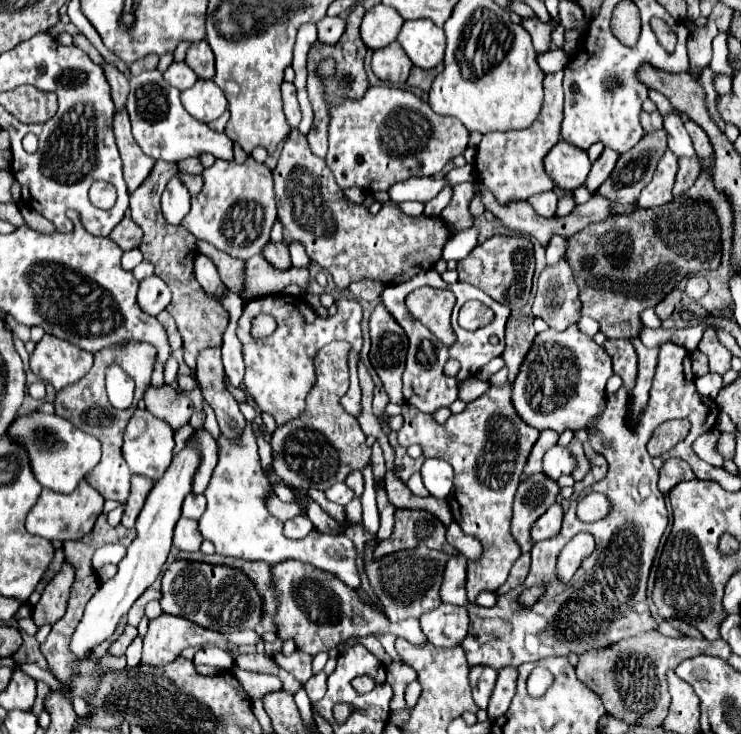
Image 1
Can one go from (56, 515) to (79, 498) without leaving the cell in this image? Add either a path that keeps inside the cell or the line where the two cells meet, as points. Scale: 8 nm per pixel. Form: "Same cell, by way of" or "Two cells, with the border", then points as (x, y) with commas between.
Same cell, by way of (71, 503)

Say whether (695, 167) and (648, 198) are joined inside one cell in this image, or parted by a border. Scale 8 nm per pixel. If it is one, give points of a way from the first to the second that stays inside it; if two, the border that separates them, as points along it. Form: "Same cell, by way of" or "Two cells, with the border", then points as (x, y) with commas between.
Two cells, with the border (674, 199), (674, 196), (672, 195), (672, 189), (679, 169), (680, 157)

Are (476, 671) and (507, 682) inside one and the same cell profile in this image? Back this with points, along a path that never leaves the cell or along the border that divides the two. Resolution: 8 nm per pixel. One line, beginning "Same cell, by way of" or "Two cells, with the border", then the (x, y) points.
Two cells, with the border (486, 710), (489, 705), (489, 700), (493, 695), (493, 690), (498, 678), (498, 671)

